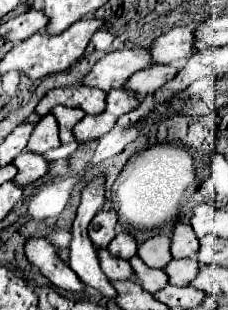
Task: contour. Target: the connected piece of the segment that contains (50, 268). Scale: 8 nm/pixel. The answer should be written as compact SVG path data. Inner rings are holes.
M45 238L27 240L25 256L57 288L63 288L63 290L69 290L69 292L77 292L77 294L85 294L87 286L83 284L83 280L79 280L79 276L69 268L69 264L65 264L57 256L55 248Z

